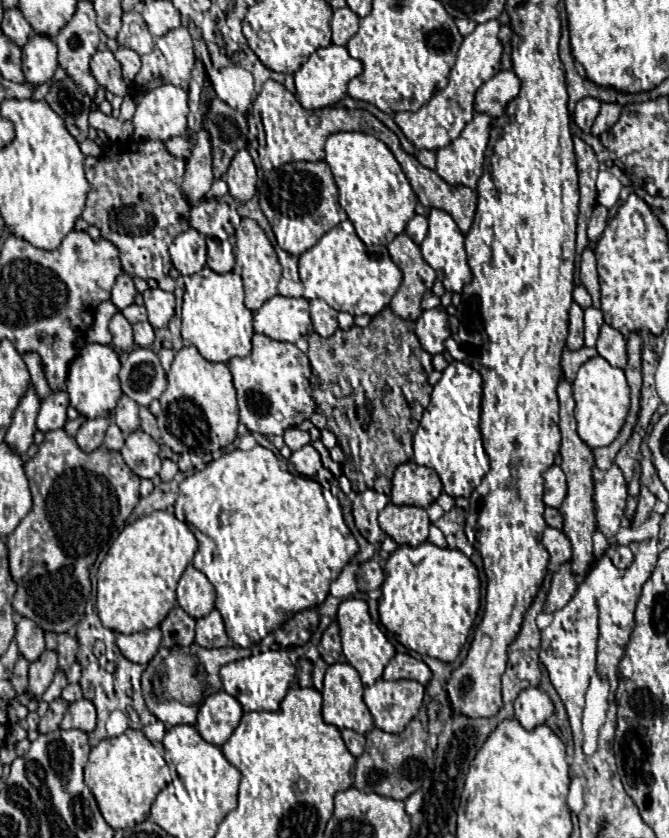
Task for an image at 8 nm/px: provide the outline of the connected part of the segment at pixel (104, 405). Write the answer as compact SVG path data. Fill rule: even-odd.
M88 342L80 350L80 354L74 358L74 362L70 364L70 370L68 370L66 386L68 386L68 394L70 394L70 404L86 418L104 416L108 410L114 410L114 406L122 394L118 372L120 372L120 360L118 360L116 350L108 344Z

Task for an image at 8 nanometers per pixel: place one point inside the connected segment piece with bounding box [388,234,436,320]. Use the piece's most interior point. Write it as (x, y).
(418, 277)

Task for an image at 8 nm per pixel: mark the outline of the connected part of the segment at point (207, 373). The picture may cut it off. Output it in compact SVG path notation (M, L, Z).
M184 346L176 354L172 368L168 372L168 386L166 386L164 394L160 396L160 404L162 404L162 412L158 416L160 440L164 446L172 448L176 454L194 452L200 456L202 452L210 452L216 458L216 456L220 456L220 450L224 446L228 446L230 442L234 442L234 438L236 438L238 404L236 404L236 390L232 384L230 370L226 364L204 360L194 346Z

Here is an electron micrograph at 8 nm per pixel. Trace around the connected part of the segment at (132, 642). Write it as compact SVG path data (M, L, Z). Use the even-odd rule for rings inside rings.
M150 628L134 634L116 634L116 646L130 662L136 664L148 664L156 656L160 640L162 640L160 628Z

